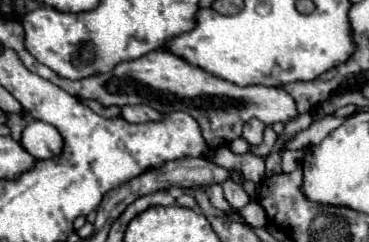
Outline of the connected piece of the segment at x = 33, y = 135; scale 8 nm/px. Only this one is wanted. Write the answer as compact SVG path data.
M32 120L26 126L26 130L22 132L22 142L20 144L34 158L48 160L48 158L54 158L54 156L62 154L64 140L62 140L60 132L52 124L46 124L46 122L40 122L40 120Z

